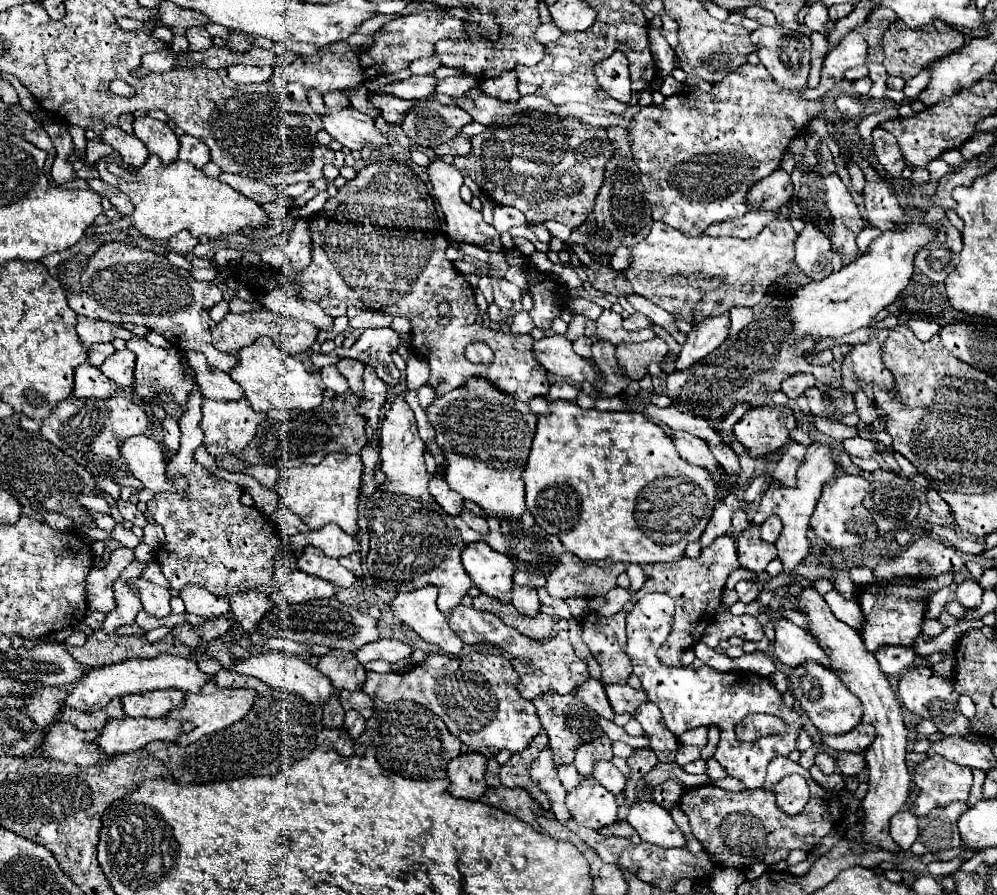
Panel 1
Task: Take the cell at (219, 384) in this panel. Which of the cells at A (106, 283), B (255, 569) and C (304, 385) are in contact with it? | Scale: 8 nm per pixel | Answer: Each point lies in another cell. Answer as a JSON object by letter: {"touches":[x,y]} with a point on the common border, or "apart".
{"A":{"touches":[207,359]},"B":{"touches":[199,390]},"C":{"touches":[236,383]}}

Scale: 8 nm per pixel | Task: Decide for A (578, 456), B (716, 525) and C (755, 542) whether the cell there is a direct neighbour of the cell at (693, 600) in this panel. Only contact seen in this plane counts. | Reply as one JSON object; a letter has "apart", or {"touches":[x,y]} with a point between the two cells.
{"A":{"touches":[664,561]},"B":{"touches":[714,540]},"C":{"touches":[737,553]}}

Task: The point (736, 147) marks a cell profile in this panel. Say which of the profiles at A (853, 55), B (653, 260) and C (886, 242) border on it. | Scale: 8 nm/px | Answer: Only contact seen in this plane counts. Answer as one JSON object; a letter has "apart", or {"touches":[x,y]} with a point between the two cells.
{"A":{"touches":[810,99]},"B":{"touches":[677,229]},"C":"apart"}

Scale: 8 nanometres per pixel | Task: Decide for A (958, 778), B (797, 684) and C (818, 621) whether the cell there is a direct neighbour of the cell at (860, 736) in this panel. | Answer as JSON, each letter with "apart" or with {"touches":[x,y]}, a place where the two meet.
{"A":"apart","B":{"touches":[836,734]},"C":{"touches":[873,735]}}

